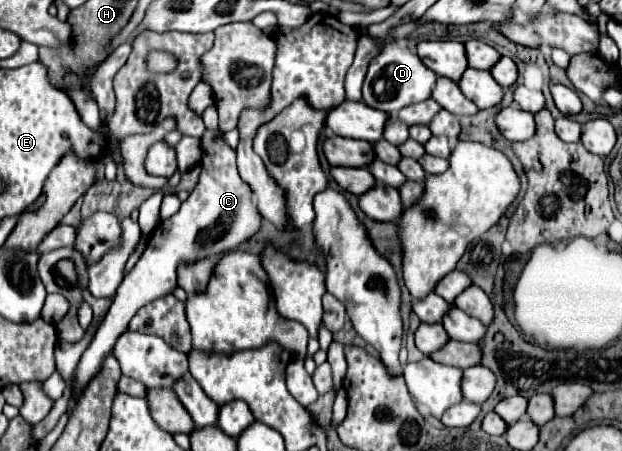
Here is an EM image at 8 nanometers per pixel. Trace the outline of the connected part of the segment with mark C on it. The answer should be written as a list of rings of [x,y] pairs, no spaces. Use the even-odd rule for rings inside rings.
[[[205,130],[201,138],[201,148],[203,148],[203,170],[199,176],[199,184],[195,190],[189,194],[189,198],[181,204],[179,212],[171,216],[169,220],[163,220],[151,234],[149,234],[149,244],[147,250],[143,252],[141,260],[135,264],[135,268],[125,276],[121,282],[113,304],[99,326],[97,334],[93,336],[91,344],[81,356],[81,362],[75,370],[75,394],[79,394],[85,384],[97,374],[101,368],[101,362],[107,354],[111,354],[113,344],[117,338],[125,332],[129,320],[135,316],[135,312],[143,306],[149,304],[161,296],[167,296],[175,286],[177,286],[177,266],[179,262],[195,262],[207,256],[221,256],[241,242],[245,242],[253,232],[259,230],[261,224],[261,214],[257,206],[253,204],[253,194],[249,186],[241,180],[237,172],[237,162],[235,162],[235,150],[231,150],[223,142],[221,130],[211,132]]]

